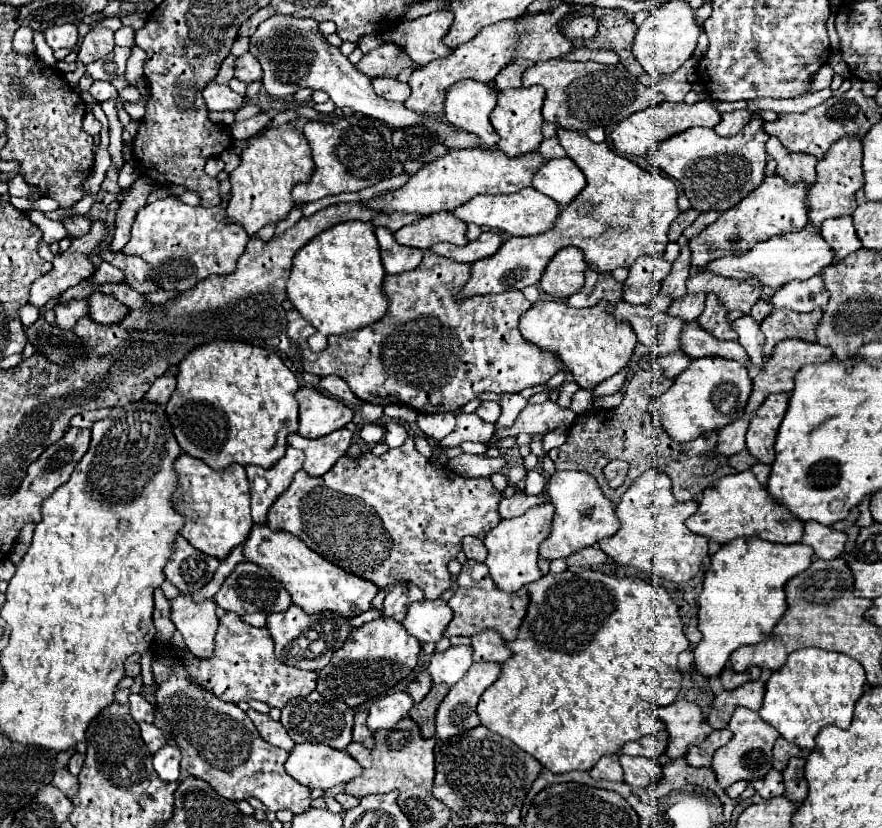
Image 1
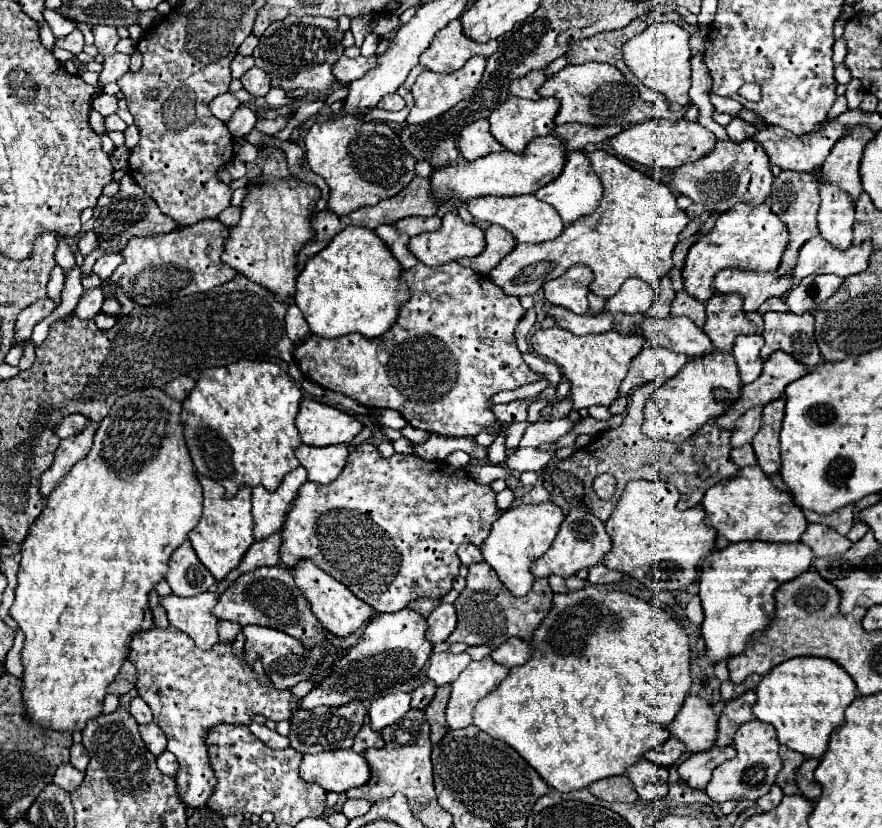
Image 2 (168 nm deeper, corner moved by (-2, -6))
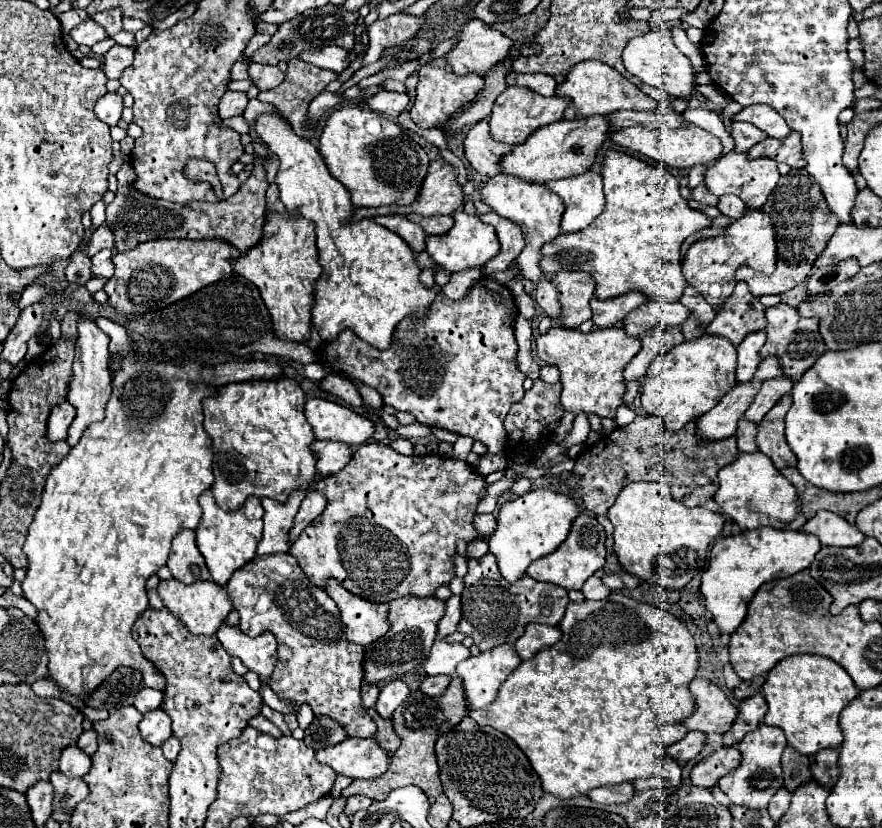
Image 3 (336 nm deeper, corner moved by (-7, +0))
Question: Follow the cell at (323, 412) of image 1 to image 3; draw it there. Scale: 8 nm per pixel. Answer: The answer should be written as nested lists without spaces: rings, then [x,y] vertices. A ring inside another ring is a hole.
[[[320,397],[308,399],[304,407],[304,415],[312,425],[316,439],[362,445],[374,433],[374,423],[368,417],[362,417],[352,409],[328,399],[320,399]]]

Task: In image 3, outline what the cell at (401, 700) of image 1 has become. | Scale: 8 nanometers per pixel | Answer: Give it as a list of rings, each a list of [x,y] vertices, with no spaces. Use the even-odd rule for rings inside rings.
[[[400,679],[390,681],[380,689],[380,697],[378,697],[378,703],[374,709],[380,713],[380,717],[390,719],[392,713],[406,701],[408,695],[410,695],[410,689],[404,681],[400,681]]]

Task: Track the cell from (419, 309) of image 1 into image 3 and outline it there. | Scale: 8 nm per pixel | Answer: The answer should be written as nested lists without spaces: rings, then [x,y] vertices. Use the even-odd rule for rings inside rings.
[[[482,277],[470,287],[470,291],[462,299],[448,299],[440,291],[422,317],[406,317],[396,327],[394,343],[390,349],[376,349],[370,343],[362,341],[358,335],[354,335],[352,329],[344,329],[334,341],[322,343],[316,349],[316,361],[322,361],[322,365],[334,373],[374,387],[382,395],[384,405],[390,405],[396,411],[412,413],[418,423],[446,429],[458,435],[470,435],[476,441],[482,441],[490,453],[502,455],[508,439],[508,433],[504,429],[504,417],[510,405],[522,399],[522,383],[526,379],[526,375],[516,365],[516,317],[518,307],[510,289],[490,277]]]

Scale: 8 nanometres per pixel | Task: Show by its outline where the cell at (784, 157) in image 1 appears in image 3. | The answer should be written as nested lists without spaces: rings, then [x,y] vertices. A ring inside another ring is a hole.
[[[782,175],[780,177],[780,189],[774,189],[772,197],[762,207],[770,217],[774,217],[776,227],[776,243],[778,243],[778,263],[776,271],[772,275],[756,272],[748,266],[740,266],[735,279],[741,279],[748,283],[748,289],[754,297],[762,295],[780,295],[798,283],[806,281],[810,277],[810,269],[814,259],[818,257],[818,251],[826,245],[826,239],[836,231],[838,219],[830,213],[824,195],[816,183],[812,183],[806,175]]]

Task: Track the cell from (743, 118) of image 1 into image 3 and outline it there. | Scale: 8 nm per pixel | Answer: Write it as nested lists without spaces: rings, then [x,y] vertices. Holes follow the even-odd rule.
[[[734,121],[730,133],[736,141],[736,151],[748,151],[752,145],[756,145],[764,137],[768,137],[764,131],[760,131],[752,123],[744,123],[744,121]]]

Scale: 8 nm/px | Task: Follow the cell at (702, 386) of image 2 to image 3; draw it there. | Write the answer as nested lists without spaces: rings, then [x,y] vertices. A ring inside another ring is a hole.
[[[702,335],[694,341],[684,341],[678,347],[670,349],[668,353],[662,353],[650,367],[650,371],[646,373],[646,381],[642,383],[642,407],[646,413],[650,415],[658,415],[666,429],[670,431],[678,431],[682,429],[688,421],[698,419],[700,415],[704,415],[706,411],[710,411],[720,399],[722,395],[726,395],[734,385],[736,385],[736,347],[722,337],[716,335]]]

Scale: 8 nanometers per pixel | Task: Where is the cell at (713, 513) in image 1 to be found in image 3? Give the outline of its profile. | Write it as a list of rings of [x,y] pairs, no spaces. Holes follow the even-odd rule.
[[[760,451],[740,453],[736,463],[722,467],[718,471],[720,487],[714,495],[714,501],[724,513],[728,513],[742,531],[774,527],[774,529],[800,529],[806,523],[806,517],[800,509],[800,499],[794,485],[780,475],[774,463]]]

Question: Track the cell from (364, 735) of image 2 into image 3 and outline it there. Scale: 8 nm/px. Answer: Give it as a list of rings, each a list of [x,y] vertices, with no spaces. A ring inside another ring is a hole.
[[[373,708],[368,709],[367,712],[376,722],[377,731],[376,735],[373,737],[376,739],[376,743],[390,753],[396,751],[396,749],[398,749],[398,745],[400,745],[401,742],[400,739],[396,737],[394,729],[392,729],[392,721],[382,719],[382,717],[380,717],[380,715]]]

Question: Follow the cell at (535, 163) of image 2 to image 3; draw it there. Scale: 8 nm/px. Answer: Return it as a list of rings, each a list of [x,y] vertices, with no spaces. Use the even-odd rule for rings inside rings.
[[[586,117],[576,121],[560,119],[556,123],[544,125],[536,129],[522,145],[514,145],[512,151],[500,159],[500,173],[518,177],[528,183],[546,183],[550,179],[580,175],[582,171],[588,171],[594,163],[596,151],[604,143],[608,131],[610,127],[606,117]]]

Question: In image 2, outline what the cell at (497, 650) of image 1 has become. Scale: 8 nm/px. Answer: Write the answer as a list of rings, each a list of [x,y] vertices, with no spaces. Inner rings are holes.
[[[511,637],[507,643],[503,643],[499,649],[491,653],[493,661],[505,665],[505,667],[517,667],[525,665],[533,653],[531,641],[521,641],[519,637]]]

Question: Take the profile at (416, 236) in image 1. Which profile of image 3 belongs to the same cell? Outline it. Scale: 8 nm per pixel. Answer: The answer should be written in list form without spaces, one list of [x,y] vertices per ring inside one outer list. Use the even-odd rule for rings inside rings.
[[[462,209],[454,211],[454,227],[446,235],[428,235],[426,237],[426,251],[428,255],[448,271],[462,271],[466,267],[482,267],[488,259],[498,253],[498,237],[494,227],[480,221],[476,215],[468,215]]]

